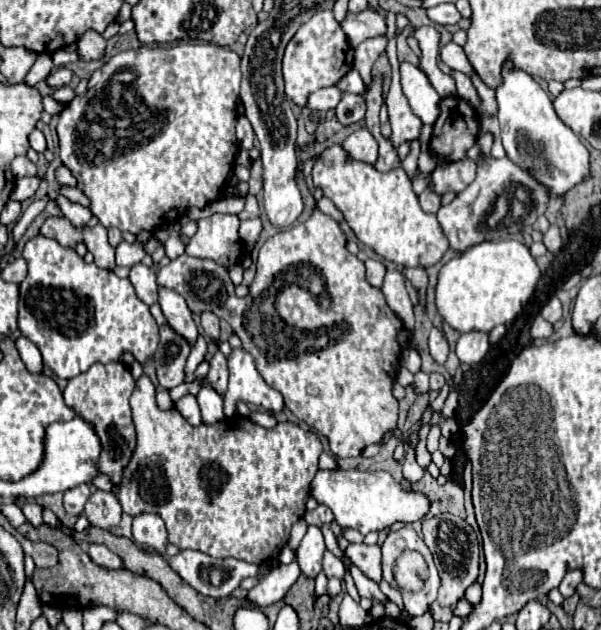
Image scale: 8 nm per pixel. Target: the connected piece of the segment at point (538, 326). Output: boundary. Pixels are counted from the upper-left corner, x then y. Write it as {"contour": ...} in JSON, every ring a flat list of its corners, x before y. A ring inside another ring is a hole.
{"contour":[[538,316,532,324,532,338,548,338,552,334,552,324,546,322,542,316]]}

